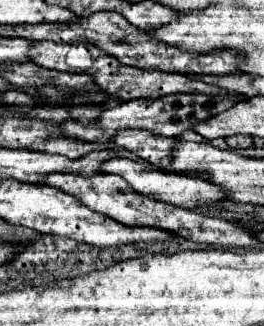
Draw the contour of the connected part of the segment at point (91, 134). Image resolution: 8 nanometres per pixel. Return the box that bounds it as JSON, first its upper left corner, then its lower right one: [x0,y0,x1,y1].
[62,92,238,142]

